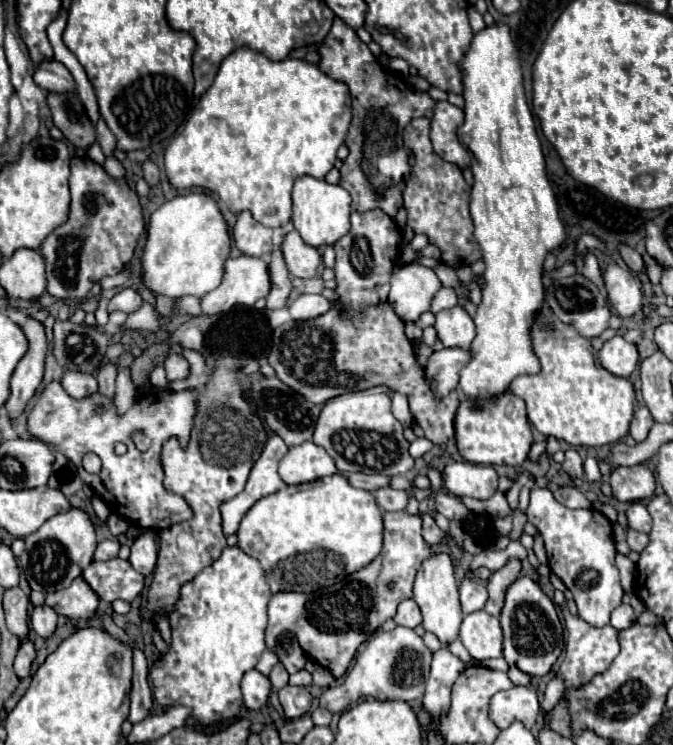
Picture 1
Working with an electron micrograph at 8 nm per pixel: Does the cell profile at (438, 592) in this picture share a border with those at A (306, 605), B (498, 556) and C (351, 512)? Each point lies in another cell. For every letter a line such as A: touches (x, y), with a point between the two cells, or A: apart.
A: touches (417, 573)
B: apart
C: apart

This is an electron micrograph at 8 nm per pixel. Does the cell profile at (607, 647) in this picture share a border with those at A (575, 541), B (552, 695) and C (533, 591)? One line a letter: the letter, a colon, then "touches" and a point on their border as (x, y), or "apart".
A: touches (587, 622)
B: touches (562, 680)
C: touches (564, 638)

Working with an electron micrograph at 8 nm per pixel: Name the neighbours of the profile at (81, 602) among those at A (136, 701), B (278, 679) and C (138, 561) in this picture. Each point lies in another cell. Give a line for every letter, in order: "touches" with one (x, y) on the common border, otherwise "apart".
A: apart
B: apart
C: apart

